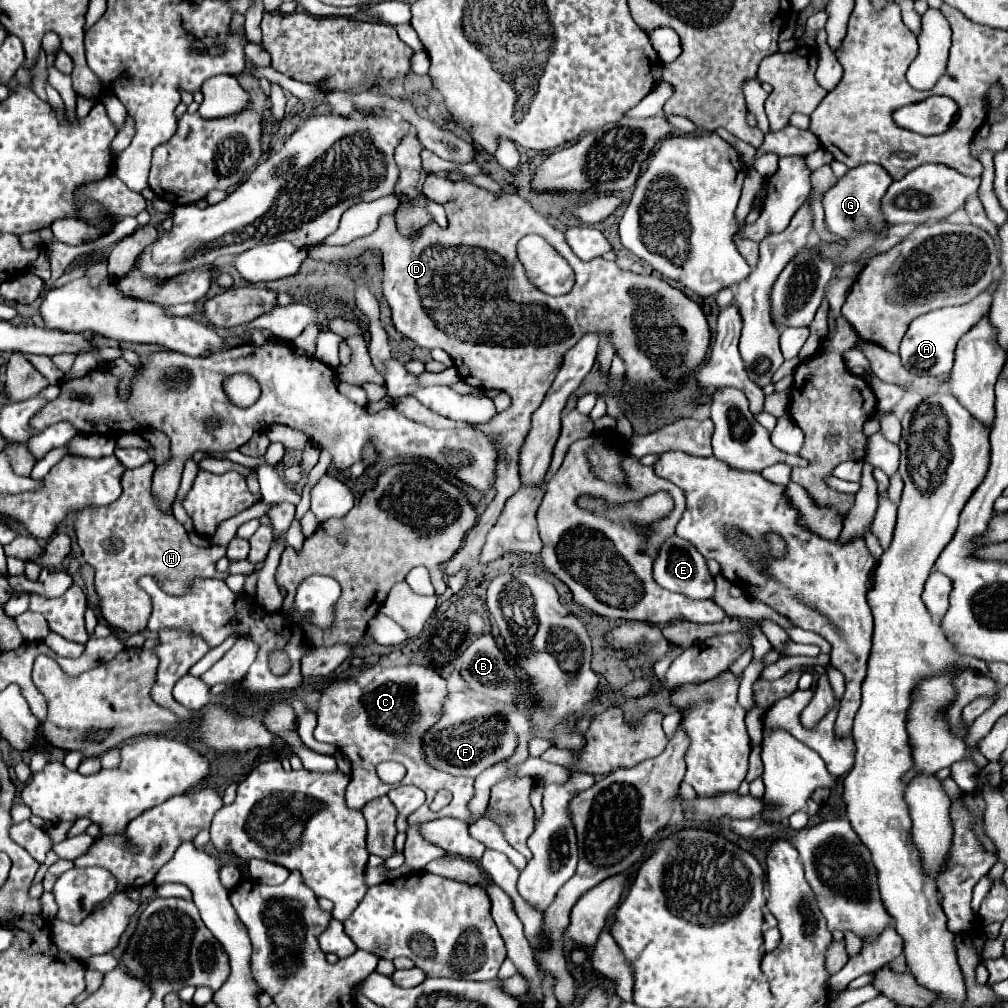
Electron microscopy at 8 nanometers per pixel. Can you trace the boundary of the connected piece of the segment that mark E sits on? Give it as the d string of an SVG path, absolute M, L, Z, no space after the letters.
M679 535L669 537L659 547L659 555L653 561L653 577L663 589L683 593L691 599L711 599L715 593L715 581L705 565L703 555L693 547L693 543L689 543L687 539L681 539Z

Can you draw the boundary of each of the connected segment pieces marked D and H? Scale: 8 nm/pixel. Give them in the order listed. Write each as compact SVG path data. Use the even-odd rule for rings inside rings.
M407 135L395 149L395 163L399 167L399 181L393 195L399 199L399 203L411 203L422 193L436 203L441 203L447 213L447 227L439 227L437 223L425 225L419 233L413 237L405 237L399 233L395 225L395 213L387 213L381 217L379 227L375 233L355 239L353 243L345 247L325 247L315 245L309 249L309 255L319 261L343 261L343 259L357 259L365 249L379 249L383 253L383 267L385 267L385 281L383 281L383 293L385 299L393 311L393 325L399 329L405 337L415 341L417 345L425 349L443 349L453 357L455 369L459 371L461 379L467 381L471 387L477 389L501 389L509 393L511 407L493 417L486 424L469 424L445 418L421 405L415 397L403 397L397 399L397 409L407 413L409 419L427 423L433 429L456 429L461 427L475 427L480 431L487 431L499 437L499 465L497 465L497 495L485 509L485 513L477 519L477 525L467 533L463 547L449 559L445 565L445 575L453 575L461 571L463 567L469 569L481 555L481 549L485 545L485 537L489 529L495 525L497 517L501 515L501 509L505 501L521 487L519 477L519 453L521 445L531 429L531 415L541 405L545 393L549 391L563 355L587 333L597 335L609 335L615 351L625 361L625 375L631 381L625 389L625 397L635 395L635 385L655 385L655 387L673 387L677 381L683 379L683 375L689 369L697 369L699 363L705 359L707 347L709 347L709 325L701 311L701 307L691 301L687 295L683 295L679 289L671 287L667 281L651 277L651 275L635 275L631 271L623 271L615 265L615 261L605 261L603 257L595 257L591 261L581 261L571 247L567 245L561 231L557 231L543 215L537 215L537 211L519 195L513 193L499 193L487 191L483 187L477 187L469 181L447 181L433 174L425 173L421 167L421 149L415 135ZM527 233L539 233L547 239L547 243L561 253L561 257L573 267L575 271L575 285L569 293L563 297L551 297L543 291L539 291L529 279L527 273L517 257L517 241L525 237Z
M147 463L137 469L129 469L121 481L123 495L113 505L107 505L101 509L85 509L77 513L77 521L75 521L75 531L77 531L83 557L95 569L95 591L99 597L99 611L109 627L131 633L131 635L141 633L145 629L147 619L149 619L149 609L151 609L149 595L137 585L139 577L143 575L155 577L159 581L159 587L171 595L185 595L189 591L191 581L195 579L225 580L227 577L227 573L219 573L215 569L215 563L226 556L226 547L216 545L211 545L207 549L195 547L189 541L183 525L171 513L163 513L157 509L157 503L153 501L153 495L151 495L153 471L155 471L153 463Z

